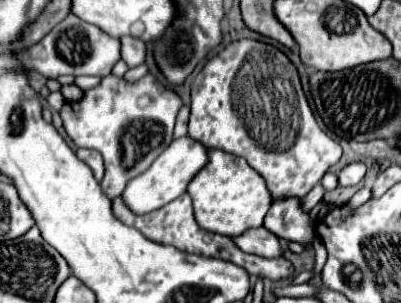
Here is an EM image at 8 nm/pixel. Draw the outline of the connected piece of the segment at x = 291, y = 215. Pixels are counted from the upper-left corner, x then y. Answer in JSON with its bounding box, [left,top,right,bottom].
[264,198,314,248]

